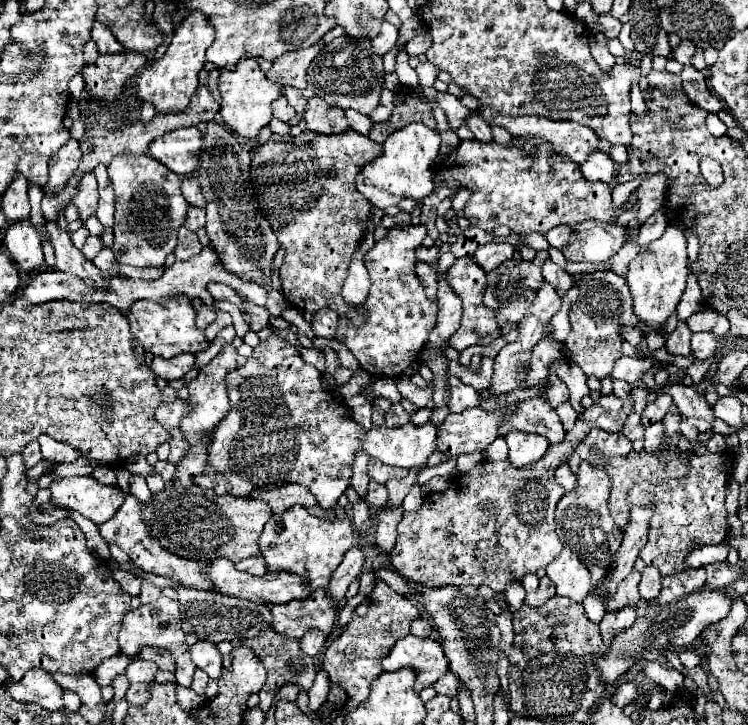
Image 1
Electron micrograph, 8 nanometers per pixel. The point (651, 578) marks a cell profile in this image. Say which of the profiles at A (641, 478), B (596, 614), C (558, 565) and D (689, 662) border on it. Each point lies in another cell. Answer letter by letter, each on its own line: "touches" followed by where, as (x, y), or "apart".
A: touches (656, 568)
B: apart
C: apart
D: apart

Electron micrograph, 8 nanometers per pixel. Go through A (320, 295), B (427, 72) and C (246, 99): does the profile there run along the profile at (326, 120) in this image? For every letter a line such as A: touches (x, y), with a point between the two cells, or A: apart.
A: touches (327, 133)
B: apart
C: apart

